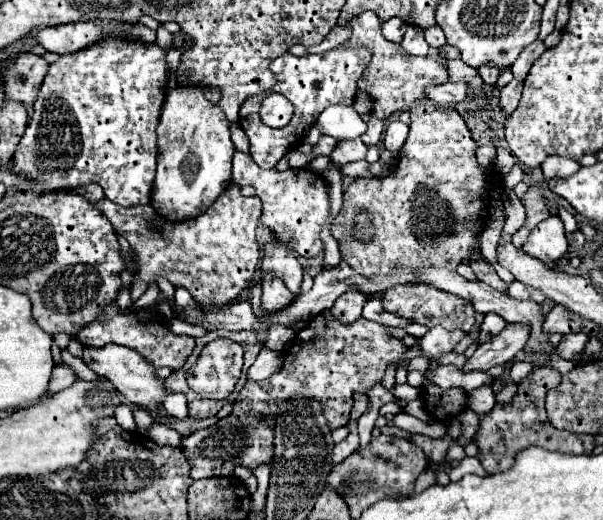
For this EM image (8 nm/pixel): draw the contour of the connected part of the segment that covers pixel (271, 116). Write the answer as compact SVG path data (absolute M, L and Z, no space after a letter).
M276 93L267 96L260 108L260 116L266 126L286 126L293 113L294 107L290 101Z

